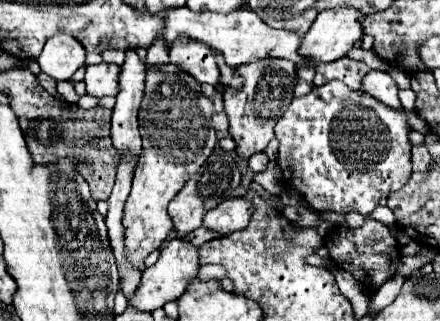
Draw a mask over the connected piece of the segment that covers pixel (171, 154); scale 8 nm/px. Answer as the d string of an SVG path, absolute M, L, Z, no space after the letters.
M165 64L159 70L147 70L145 98L139 110L143 150L121 220L125 224L125 254L137 270L145 268L145 258L153 250L161 248L173 228L167 204L203 166L217 144L217 132L211 126L211 110L213 104L201 94L201 84L175 64Z

